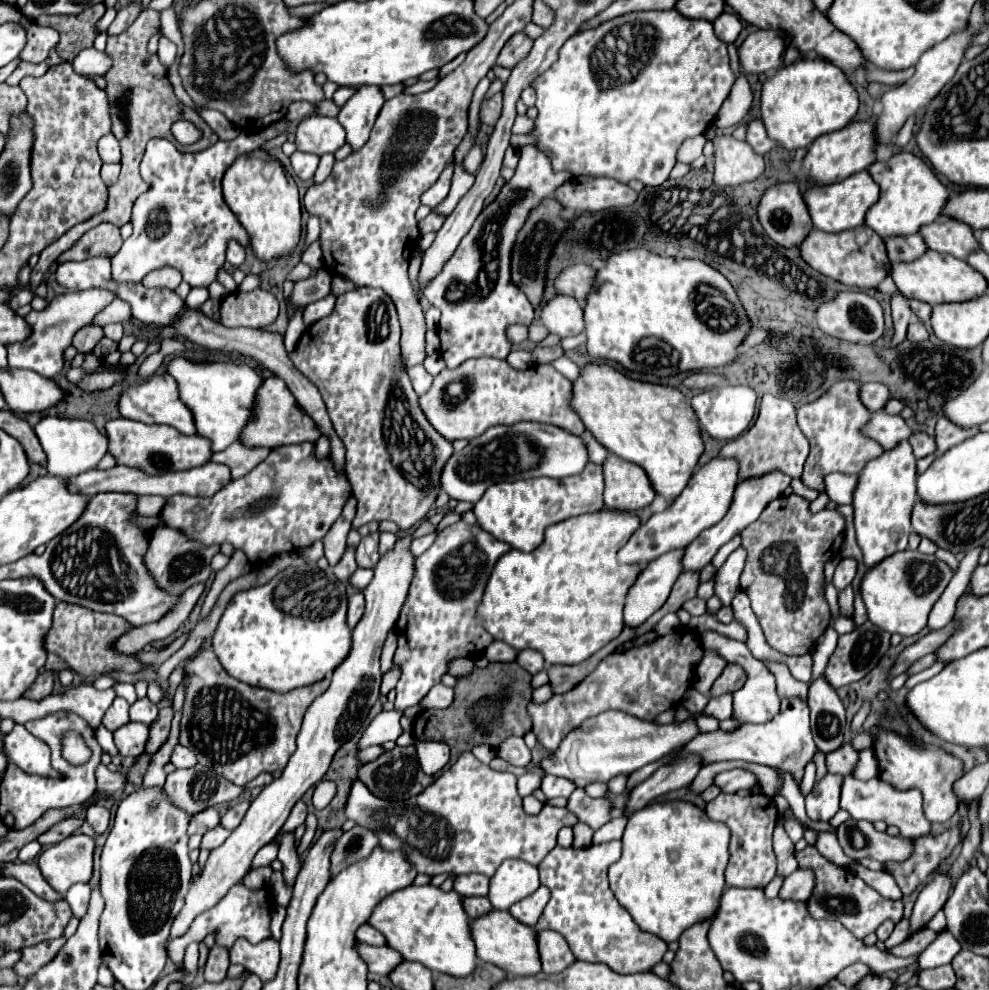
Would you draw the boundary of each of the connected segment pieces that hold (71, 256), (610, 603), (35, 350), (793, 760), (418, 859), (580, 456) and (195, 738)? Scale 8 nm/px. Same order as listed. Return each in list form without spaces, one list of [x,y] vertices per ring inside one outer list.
[[[98,224],[98,228],[90,228],[68,252],[60,254],[60,262],[64,260],[86,260],[92,256],[112,258],[122,244],[122,236],[116,224]]]
[[[600,510],[596,514],[584,514],[576,518],[552,524],[544,532],[542,544],[532,552],[508,550],[492,570],[484,596],[476,608],[476,618],[494,640],[502,640],[516,650],[538,650],[546,664],[578,664],[586,660],[604,644],[614,640],[622,628],[622,608],[628,588],[640,574],[640,566],[622,566],[616,562],[616,552],[628,542],[634,530],[640,526],[640,518],[632,512]]]
[[[104,288],[78,290],[78,292],[56,296],[42,312],[32,310],[26,316],[28,324],[32,326],[32,336],[22,344],[8,346],[8,364],[12,368],[26,368],[38,372],[40,376],[54,378],[64,370],[64,350],[72,346],[72,338],[76,330],[80,330],[84,324],[90,324],[94,316],[102,312],[114,298],[116,296],[112,296],[112,290],[104,290]]]
[[[794,696],[794,698],[782,698],[780,712],[772,720],[768,720],[768,724],[742,724],[736,732],[716,730],[716,732],[698,734],[668,762],[668,766],[690,754],[696,754],[700,758],[700,766],[720,762],[720,760],[744,760],[744,762],[764,764],[770,768],[788,770],[792,772],[794,780],[800,782],[804,774],[804,766],[812,760],[816,750],[818,748],[812,740],[812,730],[810,730],[808,704],[802,698]]]
[[[464,752],[458,762],[446,770],[432,786],[420,792],[414,798],[404,802],[388,802],[372,796],[366,784],[356,778],[352,780],[348,800],[344,806],[346,818],[354,820],[358,826],[370,828],[376,832],[380,840],[380,848],[384,850],[400,850],[408,862],[416,868],[418,874],[470,874],[480,872],[484,876],[492,876],[494,870],[506,858],[522,858],[528,864],[538,866],[544,856],[556,846],[556,834],[562,826],[573,827],[578,820],[566,808],[548,806],[548,816],[528,816],[522,810],[522,798],[516,792],[516,776],[510,772],[498,772],[490,766],[482,764],[472,752]]]
[[[520,422],[514,426],[492,426],[474,438],[464,450],[454,452],[442,470],[442,488],[456,500],[478,502],[488,486],[496,482],[514,482],[520,478],[564,478],[580,474],[590,462],[582,436],[564,428],[538,422]]]
[[[212,648],[200,650],[184,664],[184,706],[180,720],[180,744],[190,748],[200,766],[212,768],[232,784],[244,786],[260,772],[282,770],[296,750],[296,736],[308,704],[330,684],[330,678],[316,684],[276,694],[266,688],[254,688],[230,676],[218,662]]]

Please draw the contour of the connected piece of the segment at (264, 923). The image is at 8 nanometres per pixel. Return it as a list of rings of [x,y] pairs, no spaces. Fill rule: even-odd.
[[[236,884],[234,888],[230,888],[230,892],[214,908],[202,912],[192,922],[190,930],[184,936],[180,936],[180,938],[176,938],[176,940],[170,942],[168,956],[172,958],[174,966],[176,968],[182,966],[184,952],[186,952],[186,946],[190,942],[202,942],[204,936],[210,934],[210,932],[216,932],[216,944],[220,944],[224,948],[230,948],[234,944],[234,940],[240,938],[240,936],[244,936],[252,944],[268,938],[270,936],[270,930],[268,930],[268,924],[270,924],[270,904],[266,902],[266,896],[268,896],[268,890],[264,890],[264,888],[260,892],[258,890],[256,892],[254,890],[248,890],[244,884]]]

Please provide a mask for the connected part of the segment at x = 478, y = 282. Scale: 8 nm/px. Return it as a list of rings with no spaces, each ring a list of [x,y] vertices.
[[[522,150],[514,176],[502,186],[496,200],[484,206],[472,230],[460,240],[456,252],[448,258],[444,270],[440,270],[440,276],[434,276],[424,288],[422,296],[442,312],[438,334],[442,340],[442,358],[448,368],[480,356],[506,358],[512,348],[506,340],[506,326],[530,324],[534,320],[534,306],[512,284],[512,244],[516,244],[516,232],[528,220],[528,212],[540,200],[552,196],[568,178],[568,172],[552,172],[548,158],[540,150]]]

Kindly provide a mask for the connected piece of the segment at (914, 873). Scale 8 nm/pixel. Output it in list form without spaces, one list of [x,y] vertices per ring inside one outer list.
[[[960,826],[948,828],[940,836],[924,836],[918,838],[912,850],[910,860],[904,860],[904,864],[884,864],[884,870],[892,874],[892,878],[898,882],[904,896],[912,894],[930,874],[938,872],[942,862],[950,858],[952,848],[960,844],[964,836],[960,834]]]

